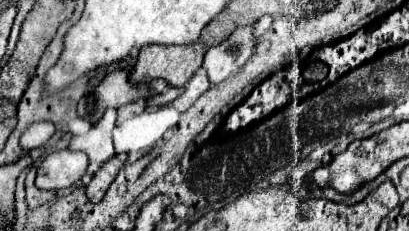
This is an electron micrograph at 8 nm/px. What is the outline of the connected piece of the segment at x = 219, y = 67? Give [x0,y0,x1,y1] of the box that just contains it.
[204,26,256,84]

